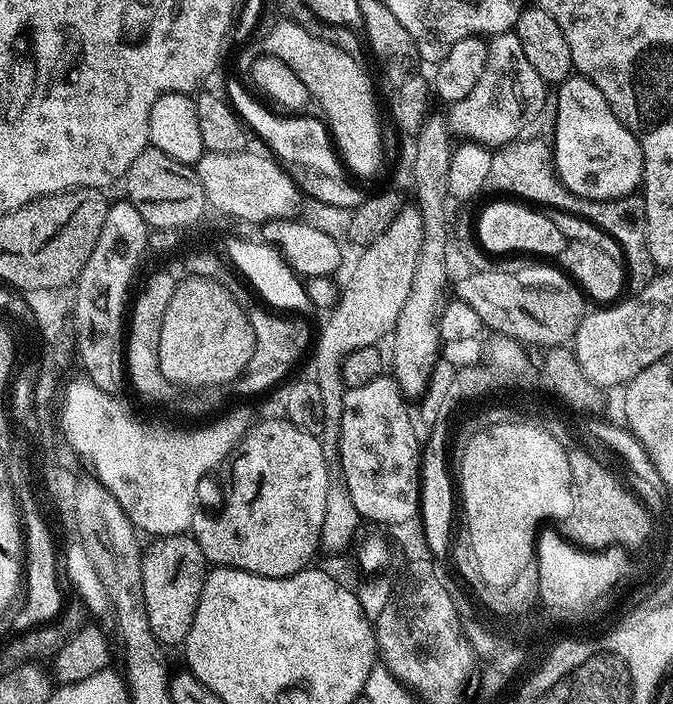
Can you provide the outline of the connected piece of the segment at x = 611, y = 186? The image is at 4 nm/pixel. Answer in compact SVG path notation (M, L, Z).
M573 74L563 80L556 92L556 140L554 139L554 159L556 175L571 192L591 200L617 200L633 195L644 183L644 159L638 146L638 138L618 122L610 102L602 98L602 90L594 86L584 76Z

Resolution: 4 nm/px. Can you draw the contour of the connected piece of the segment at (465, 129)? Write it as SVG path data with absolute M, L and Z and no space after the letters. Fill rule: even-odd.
M515 31L503 32L488 40L486 70L478 78L474 90L466 94L457 104L447 109L448 129L453 137L464 142L499 146L517 139L527 124L536 120L536 115L544 108L546 85L538 78L538 70L526 62L522 42L518 42Z

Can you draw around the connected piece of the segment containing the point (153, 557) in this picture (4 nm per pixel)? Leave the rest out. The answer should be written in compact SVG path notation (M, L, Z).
M188 534L159 537L152 544L149 549L148 547L145 549L141 559L144 605L147 606L147 618L150 622L151 632L161 645L170 648L174 644L181 645L186 634L189 633L190 626L193 625L198 600L204 585L206 561L201 554L200 544L197 543L195 537Z

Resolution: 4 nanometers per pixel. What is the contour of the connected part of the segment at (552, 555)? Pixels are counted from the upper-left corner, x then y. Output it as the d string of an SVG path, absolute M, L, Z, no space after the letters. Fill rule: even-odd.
M541 531L536 538L541 605L564 604L564 608L576 608L576 604L588 604L596 592L604 592L604 588L608 588L608 584L620 576L620 568L624 568L624 556L621 556L623 548L605 548L608 556L586 556L586 548L577 548L559 531L547 531Z

